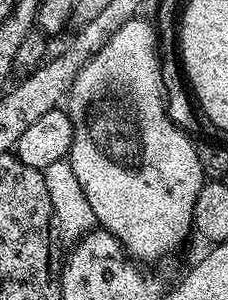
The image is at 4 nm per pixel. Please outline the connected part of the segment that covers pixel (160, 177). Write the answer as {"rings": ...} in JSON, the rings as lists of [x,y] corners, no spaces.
{"rings":[[[143,17],[131,19],[123,28],[118,29],[105,42],[104,47],[97,53],[83,69],[77,74],[73,81],[71,90],[65,98],[65,110],[73,125],[73,141],[71,142],[71,154],[69,162],[73,169],[77,183],[85,195],[85,200],[93,209],[96,224],[102,230],[108,231],[117,237],[117,241],[126,249],[128,255],[136,261],[147,261],[143,259],[163,259],[170,251],[175,251],[187,239],[187,234],[192,234],[193,228],[193,201],[197,201],[197,193],[201,193],[205,182],[205,176],[201,169],[201,161],[195,152],[196,144],[192,136],[186,135],[176,123],[167,116],[167,105],[163,93],[163,82],[161,81],[161,69],[159,68],[159,49],[157,46],[157,31],[150,22],[147,23]]]}

